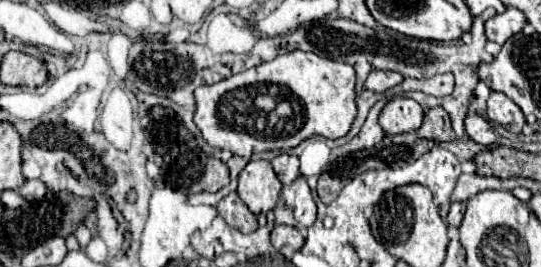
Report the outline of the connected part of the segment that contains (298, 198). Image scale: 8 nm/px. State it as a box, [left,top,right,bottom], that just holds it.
[273,177,317,229]

